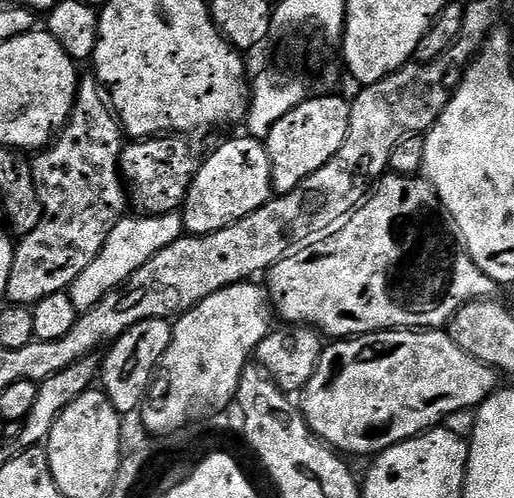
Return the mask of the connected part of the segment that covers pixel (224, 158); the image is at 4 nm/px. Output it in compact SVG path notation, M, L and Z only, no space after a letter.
M242 134L236 140L227 140L207 161L198 165L195 180L183 200L181 215L183 227L190 235L208 236L217 230L225 230L233 222L253 214L261 206L265 206L273 195L273 181L271 179L271 159L267 153L264 141Z

